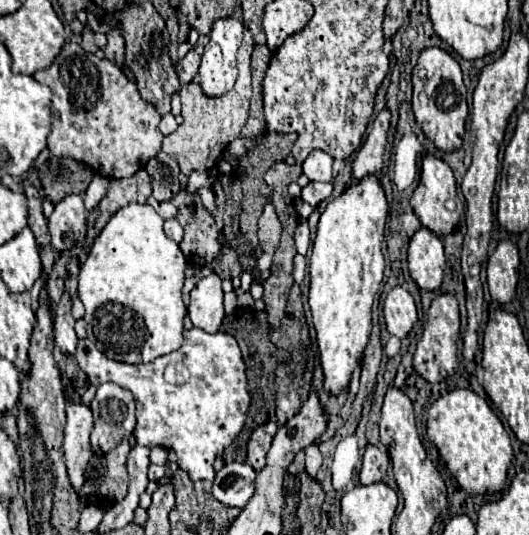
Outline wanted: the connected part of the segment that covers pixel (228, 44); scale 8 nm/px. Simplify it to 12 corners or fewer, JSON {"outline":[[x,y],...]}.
{"outline":[[243,23],[213,25],[195,79],[223,97],[237,79]]}

